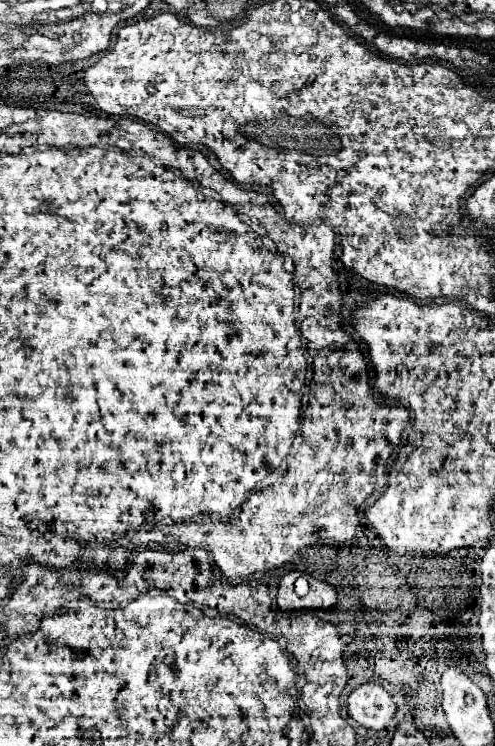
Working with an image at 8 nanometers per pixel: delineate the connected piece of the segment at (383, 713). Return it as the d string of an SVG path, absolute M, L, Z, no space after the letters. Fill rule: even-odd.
M363 684L349 696L347 710L357 724L369 730L385 730L395 718L397 706L385 688Z

